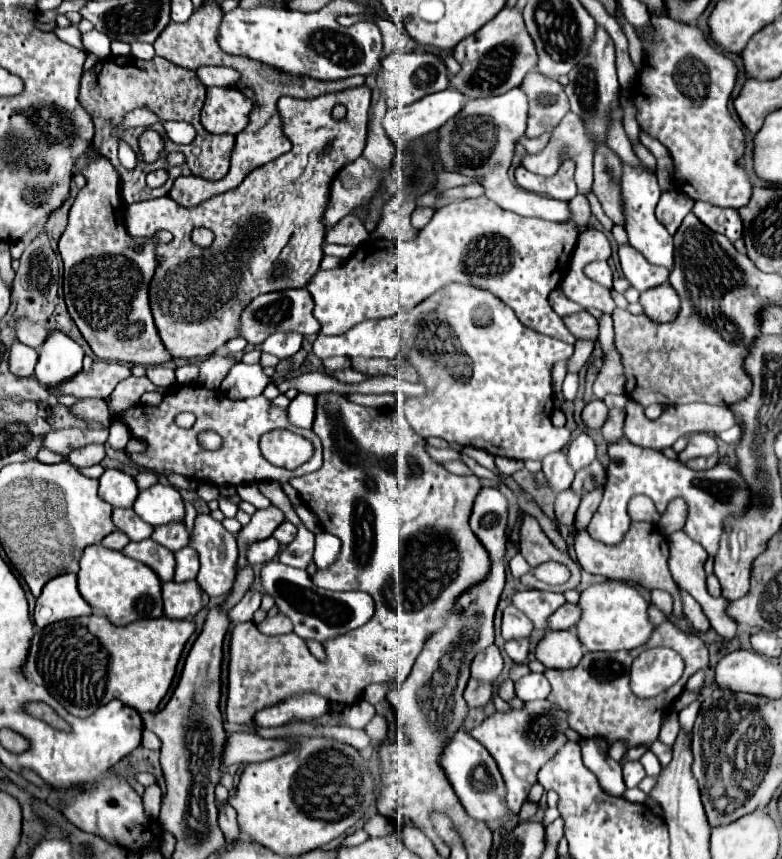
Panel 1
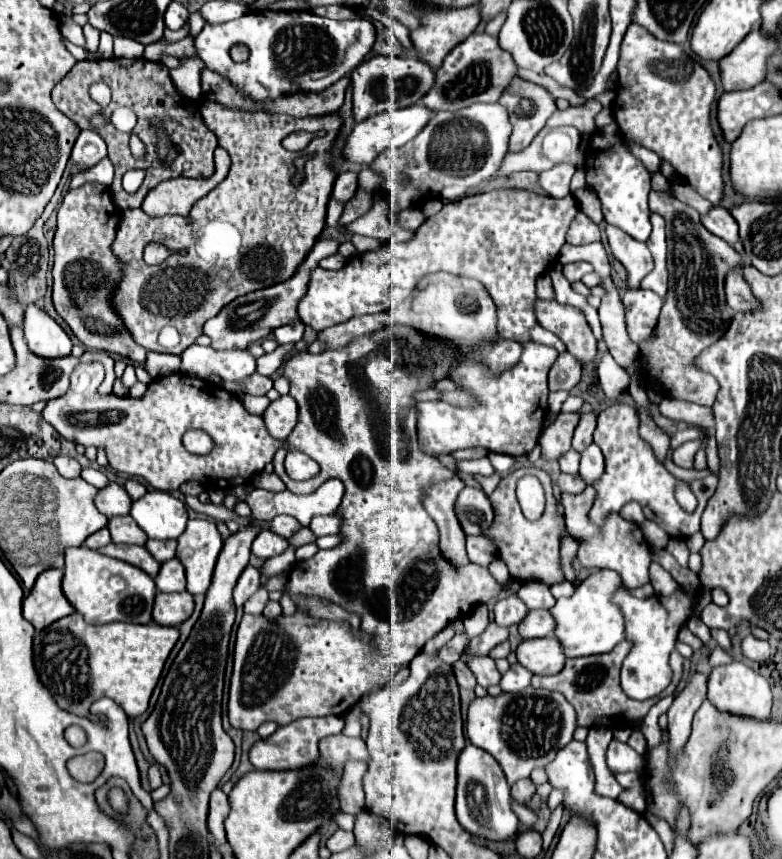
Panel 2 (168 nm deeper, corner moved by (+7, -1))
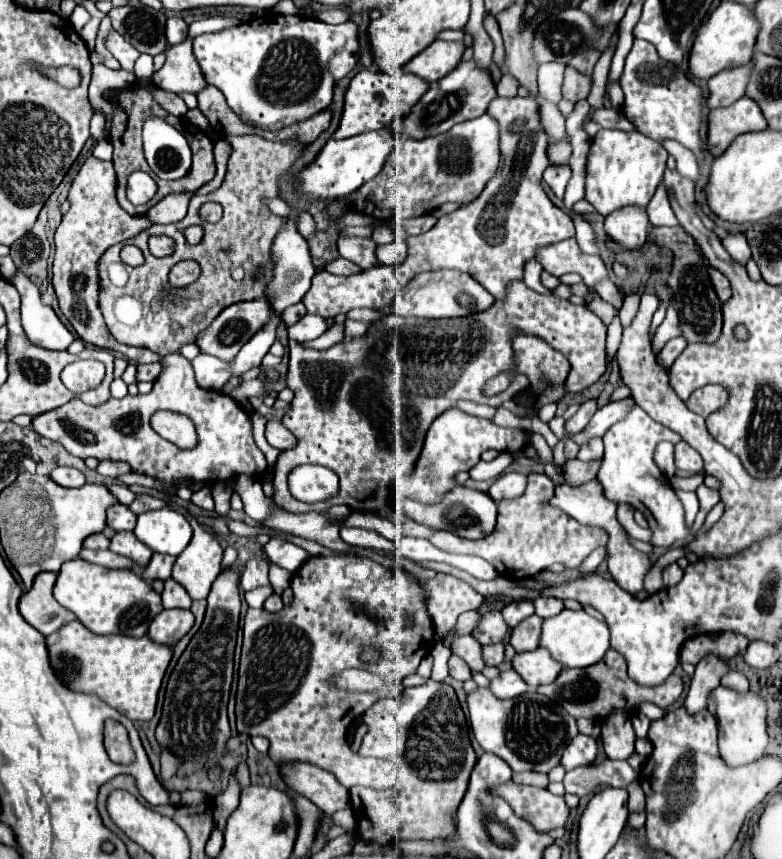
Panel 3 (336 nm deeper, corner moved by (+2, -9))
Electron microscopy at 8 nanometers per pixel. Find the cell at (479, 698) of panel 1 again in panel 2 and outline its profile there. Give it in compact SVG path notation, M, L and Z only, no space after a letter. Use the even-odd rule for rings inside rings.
M458 659L458 661L452 665L452 669L454 669L456 681L458 681L460 687L474 689L474 685L476 685L476 677L474 677L474 673L468 669L468 665L466 665L462 659Z

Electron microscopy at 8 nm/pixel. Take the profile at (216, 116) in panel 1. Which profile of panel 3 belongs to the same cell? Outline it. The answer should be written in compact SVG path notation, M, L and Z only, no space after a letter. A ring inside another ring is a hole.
M233 135L223 137L231 147L233 153L229 157L229 167L223 185L209 193L209 195L195 195L189 205L189 213L183 221L171 223L171 225L151 225L149 229L141 231L139 235L127 239L125 243L117 243L105 251L99 263L99 277L101 277L101 297L99 307L103 311L103 317L107 321L107 327L111 335L125 345L131 347L145 347L155 351L161 357L167 357L171 353L179 353L179 349L187 343L195 343L195 337L199 331L207 329L211 321L229 305L239 301L251 301L265 295L267 285L271 283L273 275L273 261L271 261L271 245L277 237L279 229L285 225L285 217L279 217L269 211L269 207L263 203L263 199L275 199L279 197L279 181L283 175L287 175L293 167L293 163L303 155L307 149L297 139L289 141L267 141L259 135ZM207 201L221 203L223 217L219 223L207 223L199 217L199 207ZM189 225L201 225L205 229L205 235L199 245L189 245L183 237L185 227ZM151 235L167 235L175 239L175 253L165 259L157 259L149 253L147 239ZM123 245L137 245L143 255L145 263L141 267L129 267L121 261L119 251ZM193 259L201 265L201 277L187 285L187 287L171 287L169 285L169 271L177 261ZM109 267L121 267L127 275L119 283L113 281L109 275ZM131 295L141 301L141 319L137 323L131 321L119 321L115 313L115 299Z

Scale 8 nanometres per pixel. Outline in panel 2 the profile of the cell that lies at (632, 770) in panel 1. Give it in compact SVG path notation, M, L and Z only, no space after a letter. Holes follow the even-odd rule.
M612 739L608 745L608 751L606 751L606 763L616 773L638 771L642 765L642 755L638 755L630 745Z

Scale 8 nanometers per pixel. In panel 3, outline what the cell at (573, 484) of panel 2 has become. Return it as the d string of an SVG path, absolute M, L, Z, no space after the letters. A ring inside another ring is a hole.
M571 461L565 463L565 483L571 487L579 487L583 483L589 483L595 479L597 471L599 471L599 461L595 463L583 463L583 461Z

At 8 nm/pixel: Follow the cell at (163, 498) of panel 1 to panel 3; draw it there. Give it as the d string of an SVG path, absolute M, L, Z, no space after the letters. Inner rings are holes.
M163 507L139 515L133 533L155 553L179 555L189 545L193 529L183 513L171 507Z

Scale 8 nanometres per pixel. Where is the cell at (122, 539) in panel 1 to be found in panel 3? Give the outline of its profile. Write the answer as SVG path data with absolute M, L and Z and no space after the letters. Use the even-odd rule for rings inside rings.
M95 533L95 535L87 537L83 547L85 549L109 549L109 539L103 533Z

